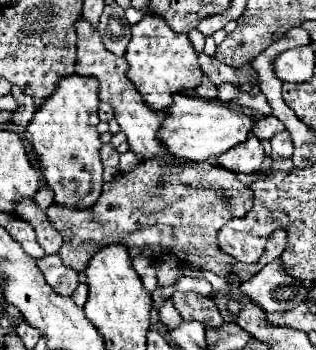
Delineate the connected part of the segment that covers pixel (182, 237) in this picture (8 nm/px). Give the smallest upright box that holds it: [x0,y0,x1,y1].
[47,158,287,282]

